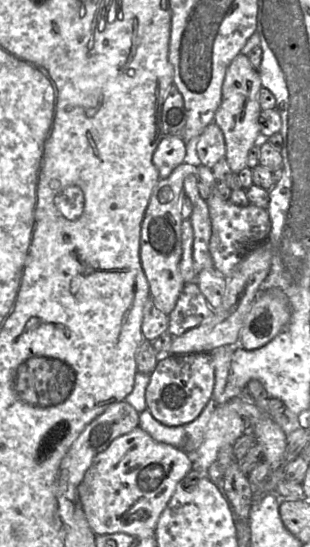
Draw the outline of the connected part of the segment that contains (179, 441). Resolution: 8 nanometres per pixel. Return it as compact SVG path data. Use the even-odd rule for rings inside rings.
M210 399L201 414L192 422L181 426L165 426L145 409L139 413L138 427L155 441L171 445L187 454L194 454L202 443L207 424L217 404Z

